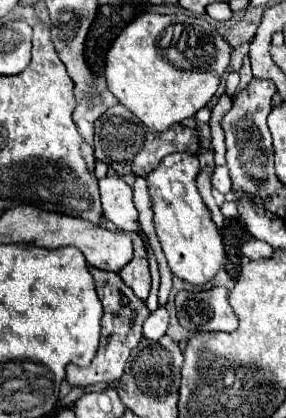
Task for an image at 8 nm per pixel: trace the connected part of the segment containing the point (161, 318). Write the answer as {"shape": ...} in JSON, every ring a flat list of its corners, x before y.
{"shape":[[159,307,143,323,143,337,151,339,151,341,157,341,159,337,165,335,167,325,169,325,169,313,165,311,165,307]]}

